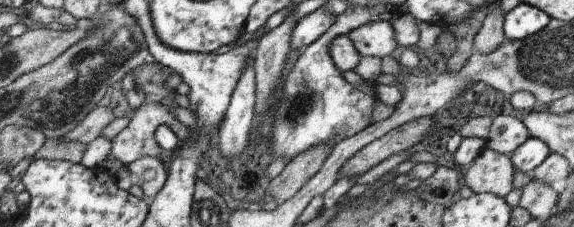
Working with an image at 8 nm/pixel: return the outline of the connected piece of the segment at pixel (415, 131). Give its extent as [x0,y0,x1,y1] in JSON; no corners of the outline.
[334,116,432,182]

